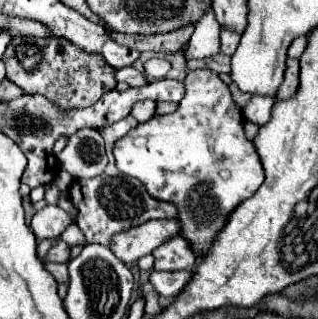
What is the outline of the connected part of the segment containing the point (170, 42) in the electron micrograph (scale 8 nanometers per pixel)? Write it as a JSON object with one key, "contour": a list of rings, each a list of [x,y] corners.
{"contour":[[[192,25],[168,31],[168,33],[160,33],[160,35],[124,35],[116,31],[110,31],[110,35],[114,35],[116,43],[122,43],[124,47],[130,47],[136,51],[174,53],[174,51],[180,51],[182,45],[190,39]]]}

